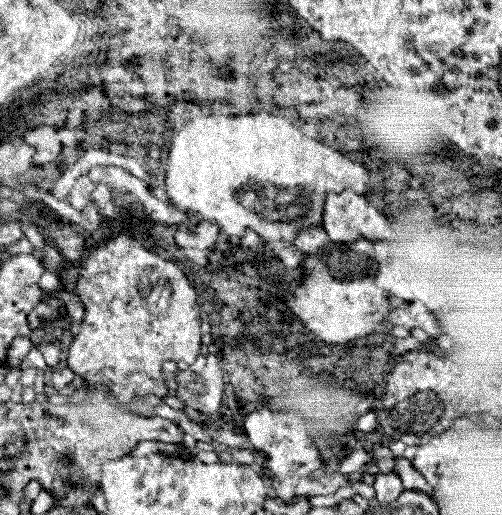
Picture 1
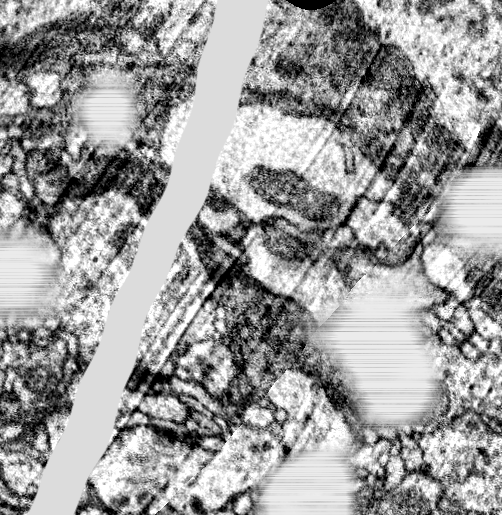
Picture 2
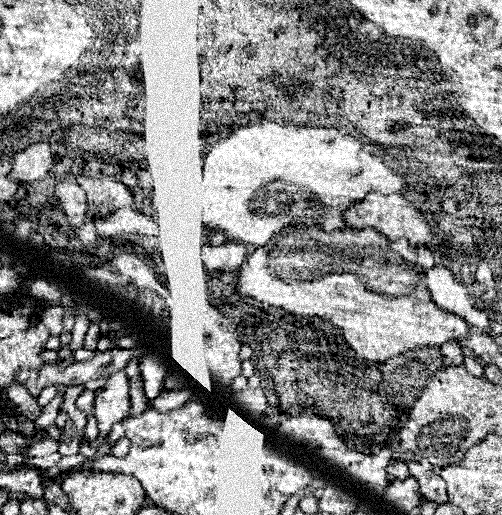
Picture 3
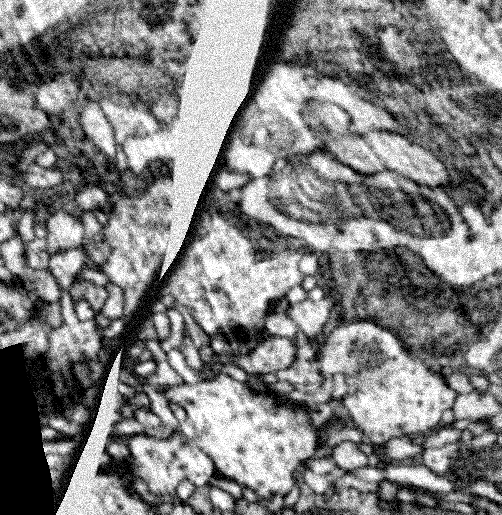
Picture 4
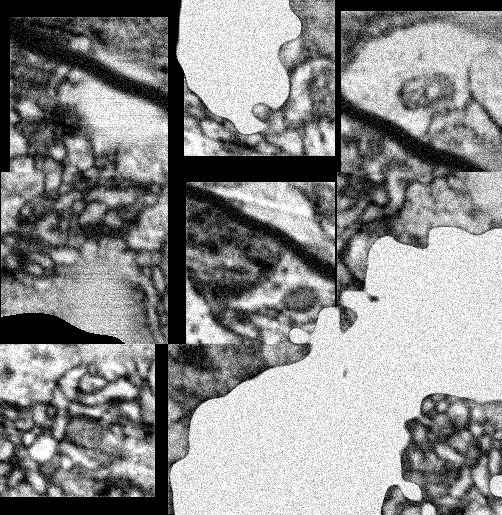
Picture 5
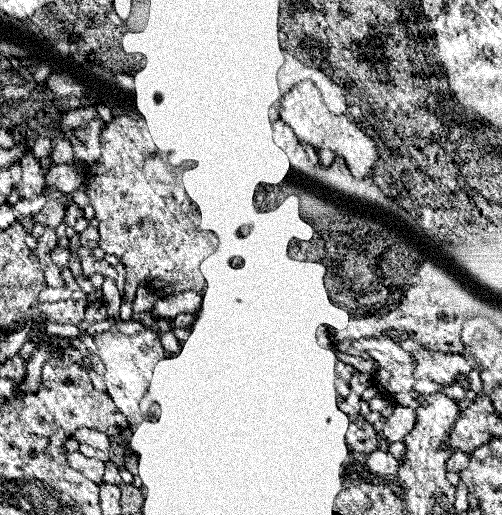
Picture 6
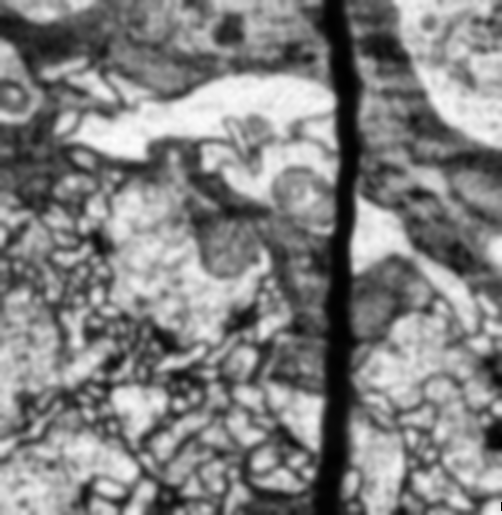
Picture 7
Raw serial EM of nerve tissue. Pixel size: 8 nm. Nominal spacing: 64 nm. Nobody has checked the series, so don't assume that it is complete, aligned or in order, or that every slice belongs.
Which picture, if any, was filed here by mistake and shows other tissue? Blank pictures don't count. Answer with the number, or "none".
none

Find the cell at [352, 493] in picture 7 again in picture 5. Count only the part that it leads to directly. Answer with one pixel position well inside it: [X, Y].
[94, 212]

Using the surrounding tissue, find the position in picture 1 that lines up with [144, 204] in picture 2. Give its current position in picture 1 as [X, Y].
[153, 240]

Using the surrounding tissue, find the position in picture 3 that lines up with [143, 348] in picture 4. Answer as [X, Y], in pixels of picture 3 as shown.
[105, 377]

